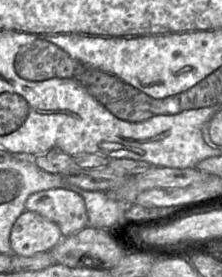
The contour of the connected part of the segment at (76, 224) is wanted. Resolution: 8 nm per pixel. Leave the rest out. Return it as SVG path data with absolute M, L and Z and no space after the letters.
M64 188L31 194L25 202L25 210L38 213L55 223L62 237L71 236L88 224L83 198L78 193Z

